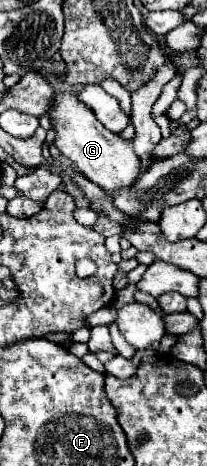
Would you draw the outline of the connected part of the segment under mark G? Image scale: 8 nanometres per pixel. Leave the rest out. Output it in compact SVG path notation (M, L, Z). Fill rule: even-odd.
M56 95L50 117L56 129L54 145L58 147L58 151L66 155L78 167L80 173L84 173L92 183L100 185L106 193L130 189L146 171L142 169L134 149L120 135L106 131L106 127L100 125L100 121L90 113L90 109L86 109L86 105L78 101L76 95Z

